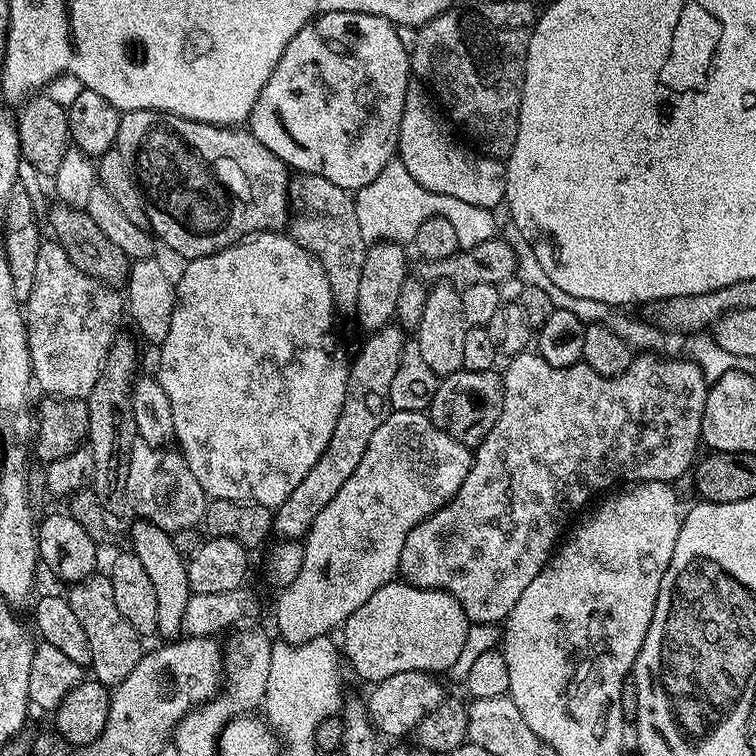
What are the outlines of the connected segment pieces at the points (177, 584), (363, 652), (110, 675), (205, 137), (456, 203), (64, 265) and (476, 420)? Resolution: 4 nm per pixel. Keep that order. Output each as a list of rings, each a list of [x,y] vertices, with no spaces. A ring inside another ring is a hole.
[[[137,519],[132,528],[132,544],[130,550],[146,566],[146,574],[150,574],[150,582],[154,582],[154,594],[158,597],[158,626],[156,632],[164,638],[176,638],[181,635],[183,614],[186,604],[193,596],[188,581],[186,556],[175,549],[172,541],[173,533],[154,526],[154,522]]]
[[[389,582],[374,590],[374,594],[370,594],[370,598],[366,598],[366,602],[362,602],[362,606],[358,606],[358,610],[354,610],[354,614],[350,614],[350,618],[344,621],[342,652],[346,664],[348,660],[349,666],[362,679],[377,682],[399,671],[450,667],[452,660],[458,659],[460,651],[468,644],[468,628],[470,622],[462,606],[449,592],[439,592],[436,588],[416,588],[403,582]]]
[[[93,574],[75,581],[69,588],[72,589],[66,592],[68,605],[70,610],[74,610],[78,622],[82,622],[82,630],[86,630],[86,638],[90,641],[91,675],[105,686],[120,684],[145,654],[145,645],[140,645],[140,633],[134,631],[130,622],[126,622],[126,618],[122,618],[122,613],[118,611],[114,603],[114,586],[107,574]]]
[[[130,110],[121,115],[114,147],[126,162],[130,162],[142,193],[142,212],[148,215],[146,224],[153,237],[163,247],[165,244],[170,251],[184,256],[185,261],[209,256],[258,232],[283,229],[289,223],[290,169],[274,153],[266,150],[251,130],[194,122],[172,112]]]
[[[398,158],[386,162],[386,166],[382,166],[382,174],[378,174],[374,182],[355,189],[354,199],[359,229],[368,242],[391,240],[393,244],[404,244],[415,241],[418,226],[422,226],[422,222],[431,216],[446,218],[446,222],[454,226],[461,248],[473,248],[497,235],[493,209],[470,206],[470,202],[462,202],[450,194],[434,194],[418,186]]]
[[[48,238],[38,250],[38,263],[34,269],[34,282],[26,297],[23,309],[24,322],[28,325],[28,349],[32,359],[32,374],[35,383],[52,398],[62,400],[82,400],[94,390],[98,374],[106,362],[106,354],[112,341],[117,339],[116,327],[120,324],[120,315],[126,312],[126,304],[115,287],[96,280],[88,273],[78,270],[66,254],[66,250],[55,239]]]
[[[499,371],[452,372],[437,383],[432,404],[426,409],[427,415],[450,438],[469,446],[475,446],[490,434],[498,414],[502,414],[504,401],[504,378]]]

